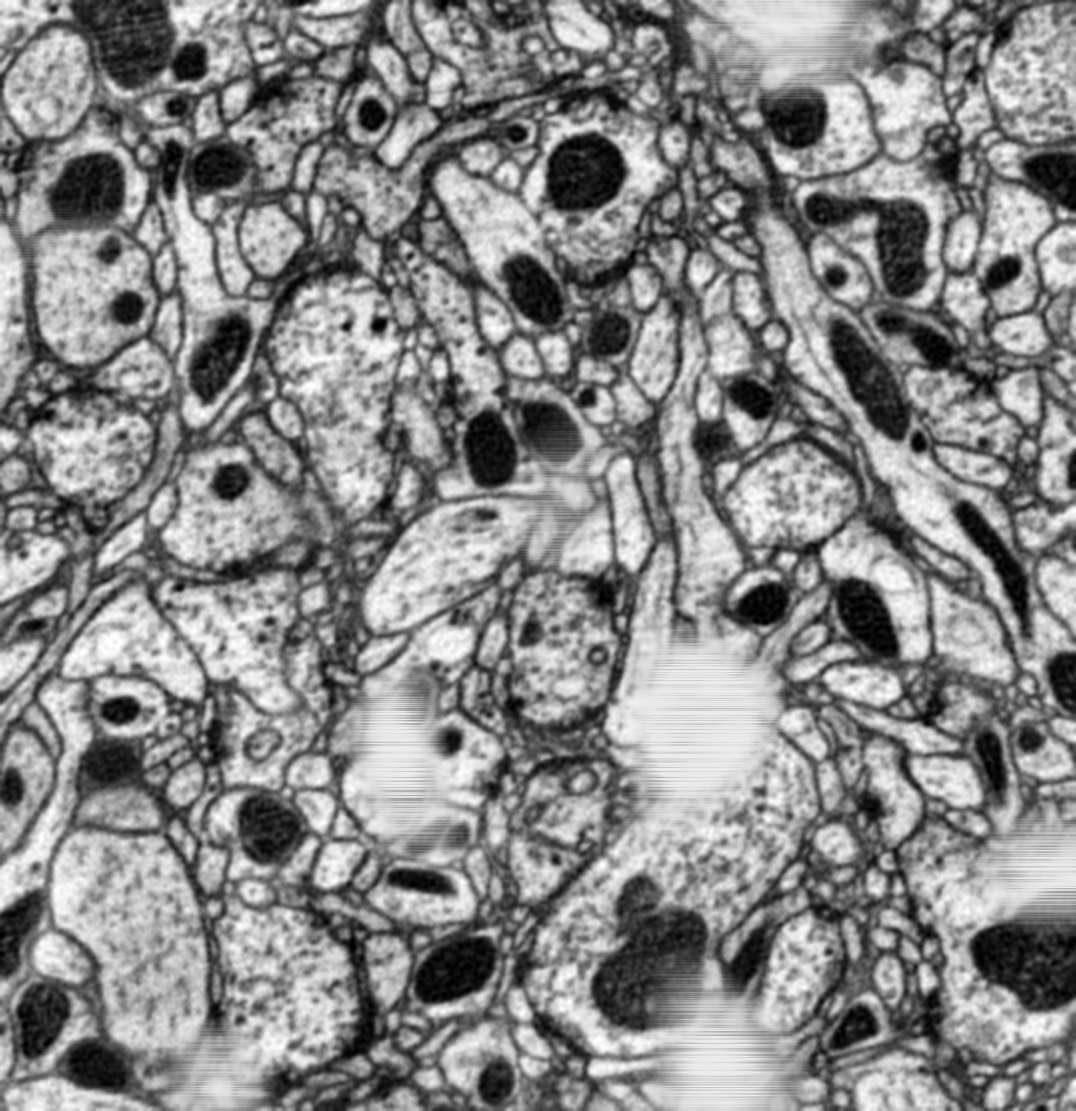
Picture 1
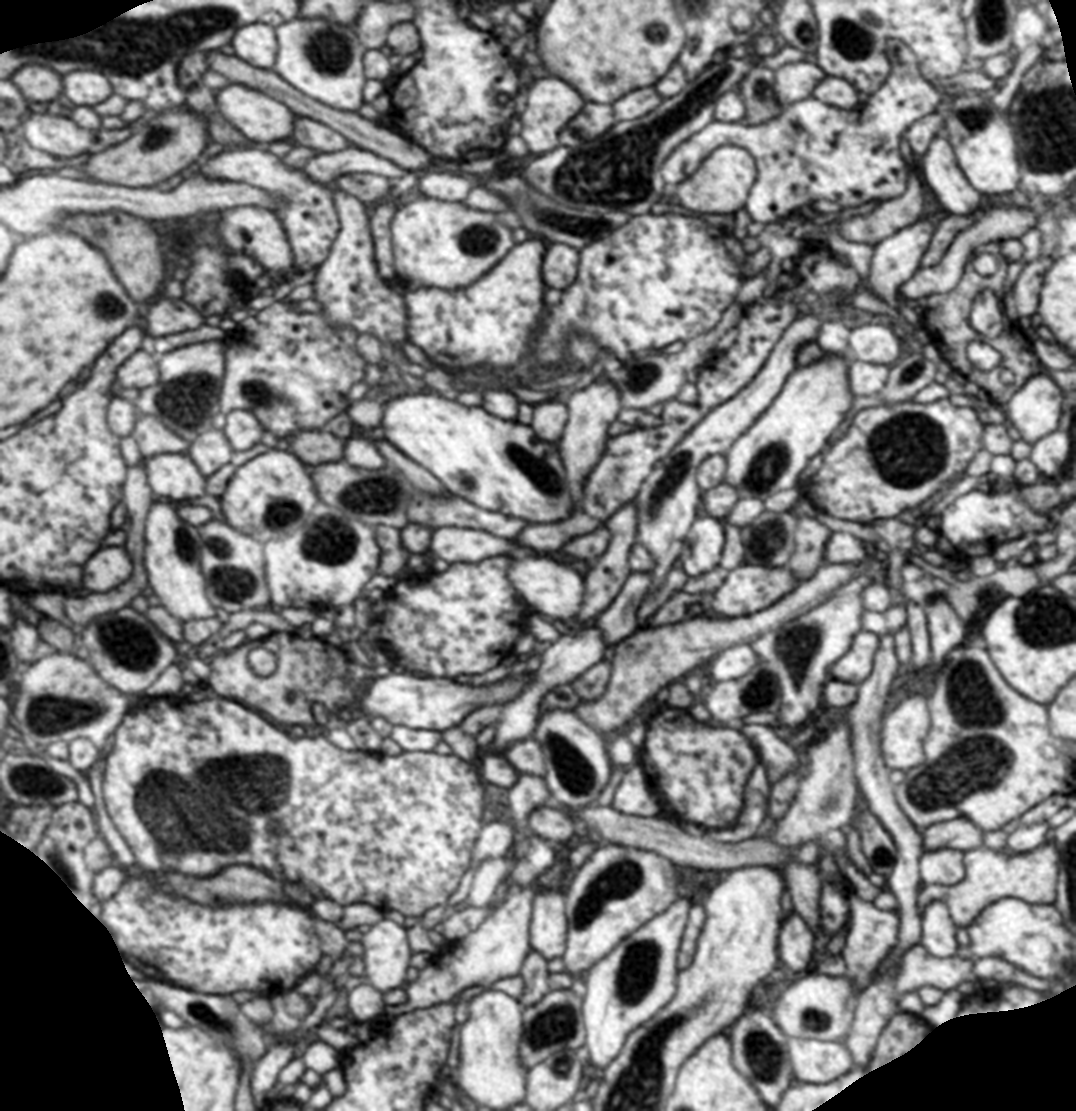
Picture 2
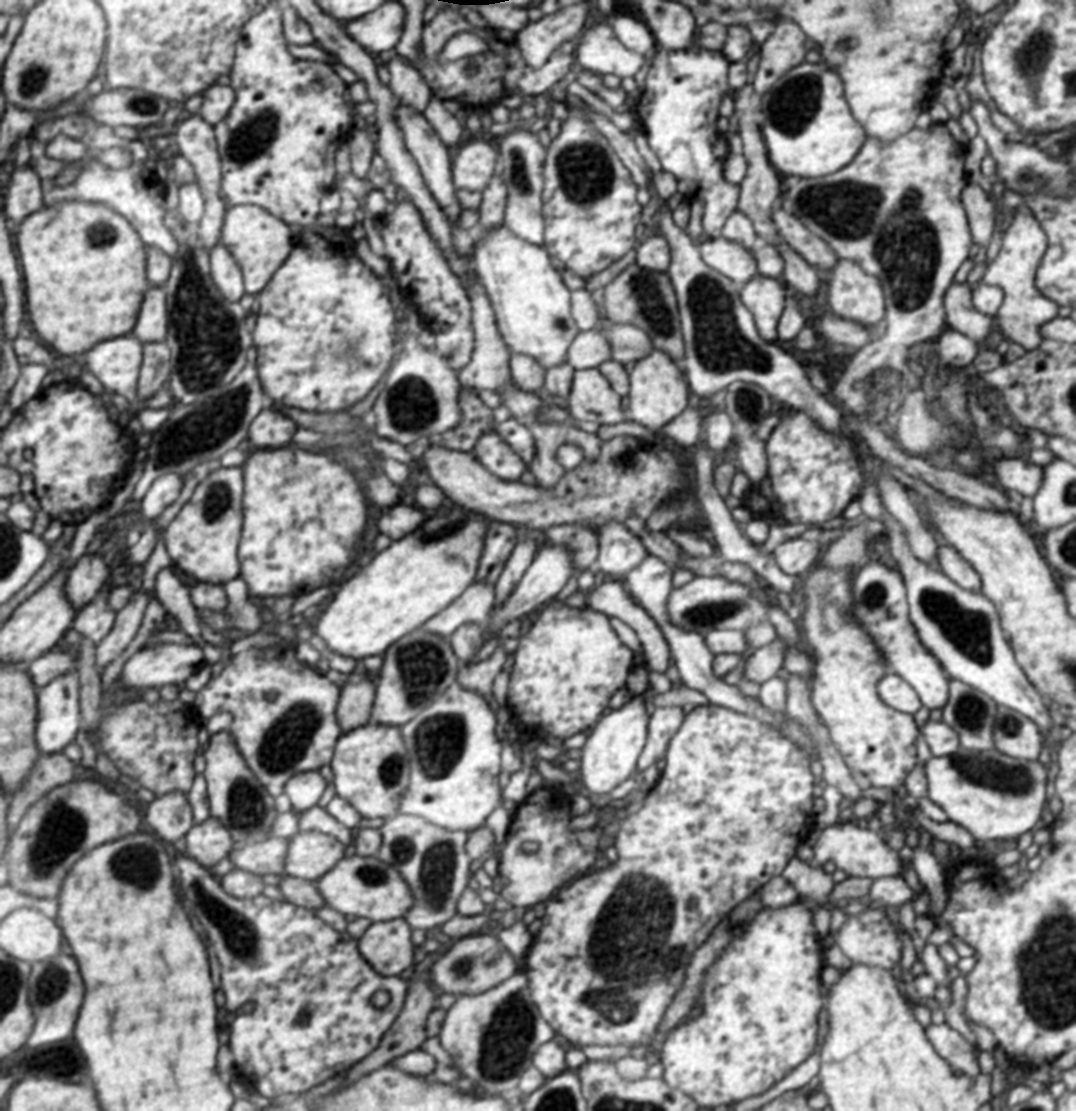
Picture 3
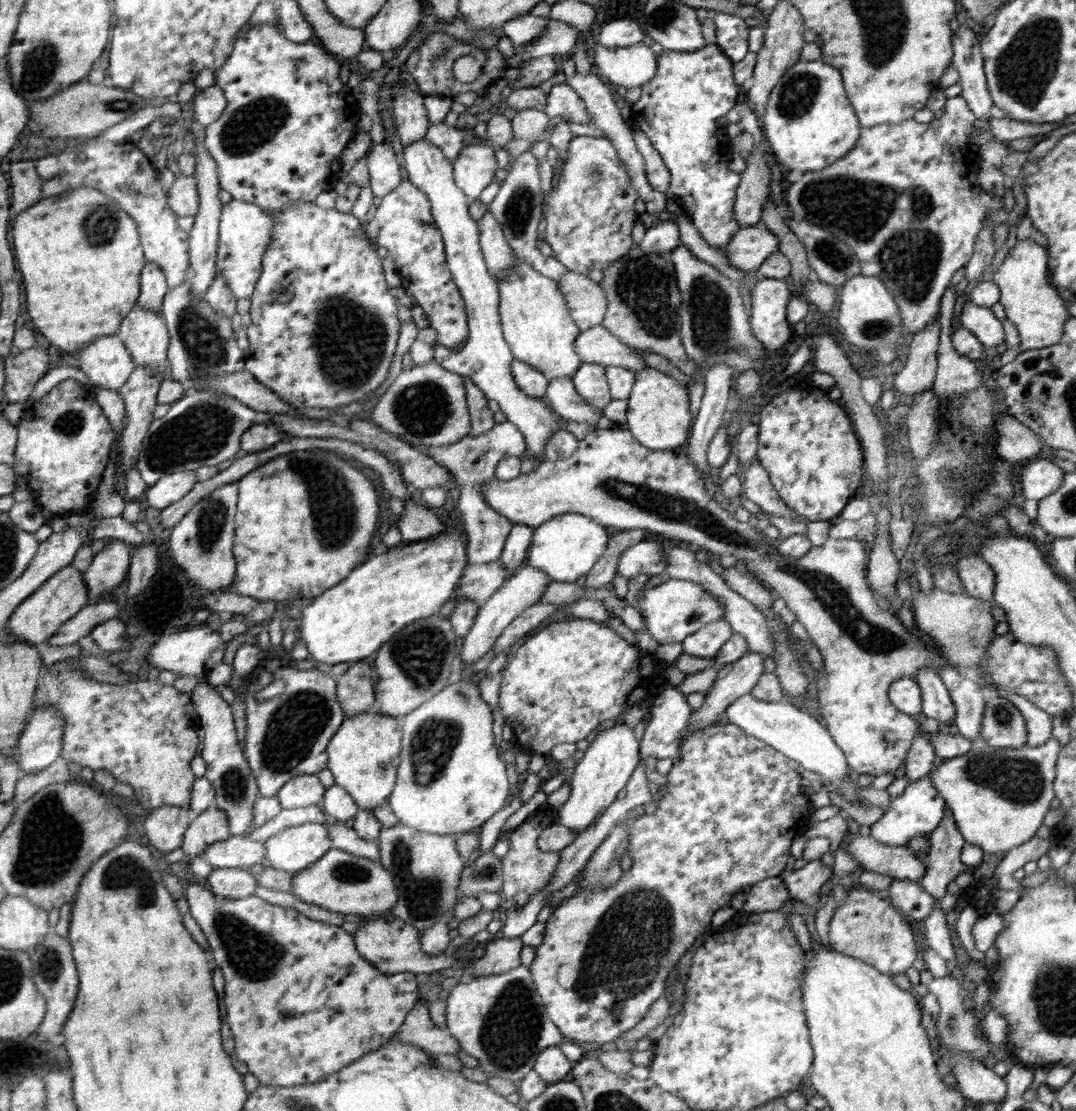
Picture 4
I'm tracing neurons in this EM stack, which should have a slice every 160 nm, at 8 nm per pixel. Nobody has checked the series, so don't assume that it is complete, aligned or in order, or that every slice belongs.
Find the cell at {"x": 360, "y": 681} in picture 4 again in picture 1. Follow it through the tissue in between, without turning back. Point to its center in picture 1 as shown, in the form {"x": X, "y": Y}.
{"x": 349, "y": 728}

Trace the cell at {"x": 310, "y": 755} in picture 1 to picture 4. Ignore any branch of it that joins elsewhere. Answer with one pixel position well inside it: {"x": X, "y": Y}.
{"x": 304, "y": 791}

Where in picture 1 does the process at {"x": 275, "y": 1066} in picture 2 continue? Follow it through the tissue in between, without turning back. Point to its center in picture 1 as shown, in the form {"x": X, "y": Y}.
{"x": 889, "y": 975}

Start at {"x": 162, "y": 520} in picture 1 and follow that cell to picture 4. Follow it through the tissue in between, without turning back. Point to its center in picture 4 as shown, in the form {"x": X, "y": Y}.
{"x": 172, "y": 488}

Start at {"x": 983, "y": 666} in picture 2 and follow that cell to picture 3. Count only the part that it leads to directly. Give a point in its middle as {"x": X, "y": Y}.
{"x": 898, "y": 212}

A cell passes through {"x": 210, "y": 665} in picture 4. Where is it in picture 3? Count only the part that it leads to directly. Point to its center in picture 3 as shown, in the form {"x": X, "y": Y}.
{"x": 155, "y": 667}

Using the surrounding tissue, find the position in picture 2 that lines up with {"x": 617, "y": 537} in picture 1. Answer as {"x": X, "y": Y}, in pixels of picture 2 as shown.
{"x": 586, "y": 621}

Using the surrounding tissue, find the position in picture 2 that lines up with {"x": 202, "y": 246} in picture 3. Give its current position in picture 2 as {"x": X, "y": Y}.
{"x": 693, "y": 126}

